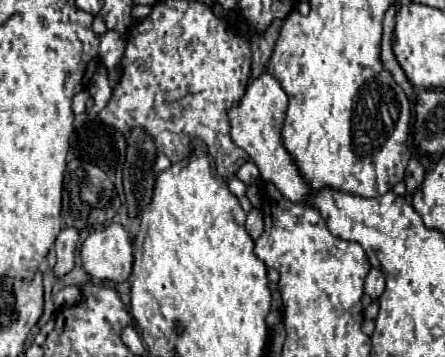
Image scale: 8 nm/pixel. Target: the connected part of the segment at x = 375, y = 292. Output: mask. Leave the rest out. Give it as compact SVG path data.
M372 268L366 276L366 282L364 282L364 292L372 298L372 300L378 300L384 292L384 274L376 268Z

